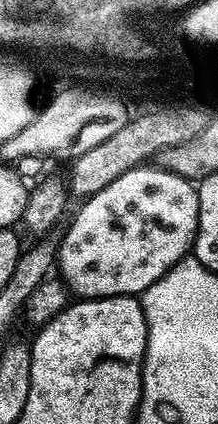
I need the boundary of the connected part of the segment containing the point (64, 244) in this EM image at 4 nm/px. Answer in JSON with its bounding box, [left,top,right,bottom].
[57,164,199,299]

